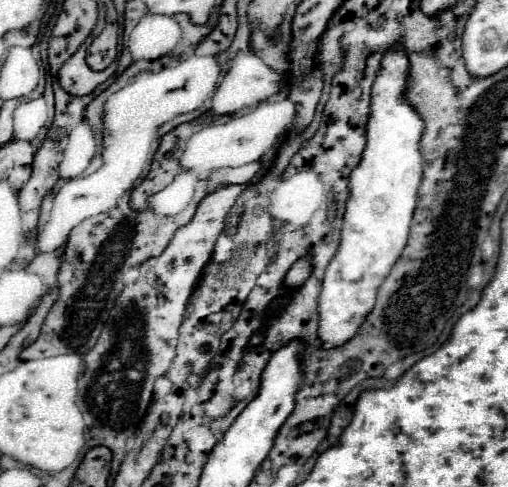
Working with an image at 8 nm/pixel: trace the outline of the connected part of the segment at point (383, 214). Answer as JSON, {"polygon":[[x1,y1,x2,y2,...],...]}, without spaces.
{"polygon":[[387,52,373,84,367,146,361,164,349,178,351,196,347,200,341,244,327,266,319,296,319,340,323,350,341,348,359,334,375,306,379,286,391,274,395,262,407,246,423,170,419,152,423,122,419,114,401,100,407,86,407,72,409,60,405,52]]}

